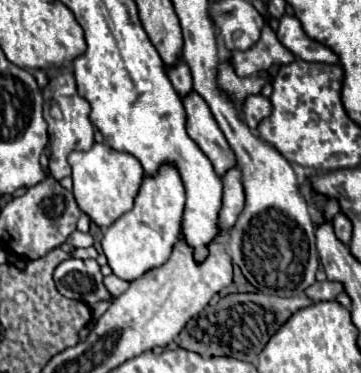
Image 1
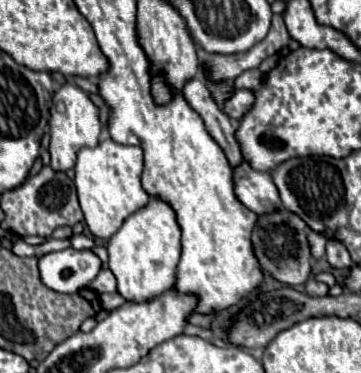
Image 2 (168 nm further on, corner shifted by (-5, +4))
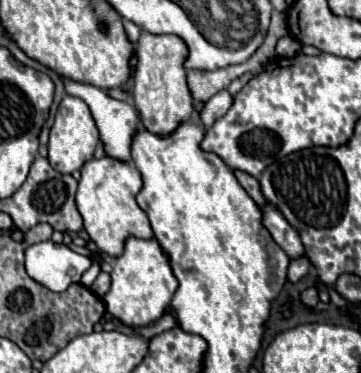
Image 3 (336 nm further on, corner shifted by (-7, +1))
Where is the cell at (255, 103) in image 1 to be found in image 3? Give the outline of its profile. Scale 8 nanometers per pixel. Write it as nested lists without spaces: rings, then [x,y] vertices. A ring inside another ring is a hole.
[[[218,91],[214,97],[210,97],[204,103],[204,107],[198,113],[198,119],[208,129],[208,127],[212,127],[212,123],[216,119],[220,119],[220,115],[224,115],[224,111],[228,111],[230,105],[232,105],[232,95],[228,91]]]

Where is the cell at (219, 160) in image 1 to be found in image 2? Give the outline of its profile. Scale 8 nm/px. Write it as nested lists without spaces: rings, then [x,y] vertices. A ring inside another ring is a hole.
[[[242,160],[234,170],[234,192],[236,198],[252,212],[266,212],[266,208],[278,208],[280,196],[272,182],[270,172],[254,170],[246,160]]]

